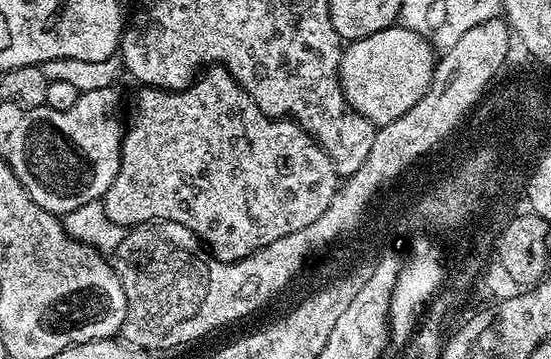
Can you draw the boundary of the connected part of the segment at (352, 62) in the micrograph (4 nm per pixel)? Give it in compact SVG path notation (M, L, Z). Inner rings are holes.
M394 25L371 33L371 37L354 39L342 50L341 88L360 115L375 125L390 123L403 117L427 93L434 66L435 49L429 40L411 29Z

